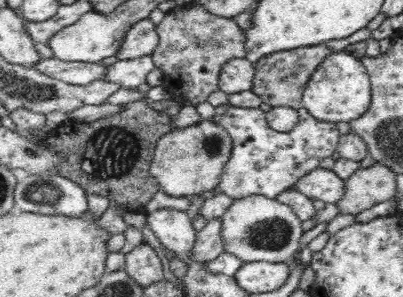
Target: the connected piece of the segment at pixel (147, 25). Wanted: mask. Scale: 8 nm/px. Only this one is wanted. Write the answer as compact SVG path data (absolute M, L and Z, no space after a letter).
M147 17L129 28L115 56L118 61L152 56L158 43L156 26Z

